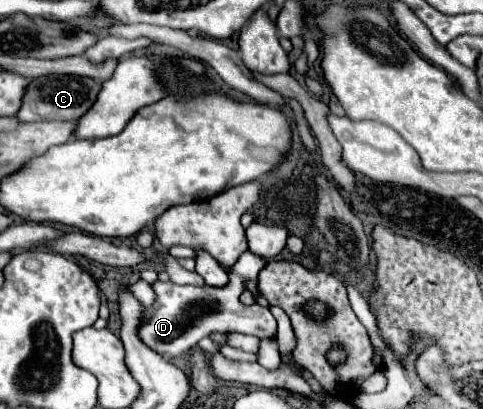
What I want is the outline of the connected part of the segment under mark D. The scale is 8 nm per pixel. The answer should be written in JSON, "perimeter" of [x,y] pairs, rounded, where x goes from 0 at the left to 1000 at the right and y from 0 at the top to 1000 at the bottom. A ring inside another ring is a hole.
{"perimeter":[[[503,619],[495,638],[478,653],[474,667],[474,697],[466,702],[400,702],[400,697],[366,697],[358,687],[317,687],[313,702],[321,711],[317,746],[296,756],[296,795],[288,800],[288,829],[325,863],[337,863],[342,878],[366,873],[387,863],[387,853],[400,853],[420,824],[437,819],[441,809],[491,809],[528,819],[536,829],[569,824],[573,819],[573,790],[569,775],[553,756],[532,741],[524,746],[499,746],[495,721],[503,716],[503,692],[511,682],[532,682],[536,663],[549,653],[549,633],[524,619]]]}

